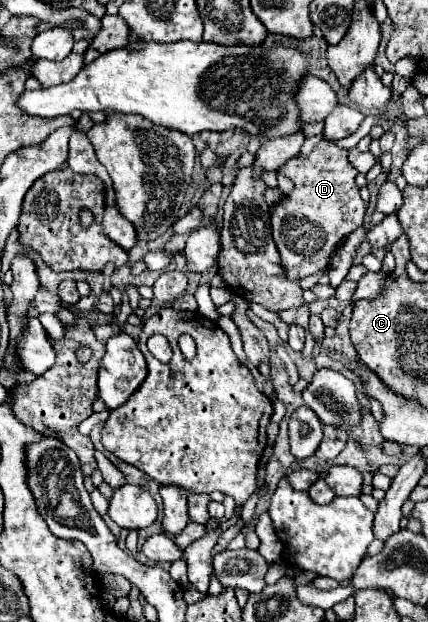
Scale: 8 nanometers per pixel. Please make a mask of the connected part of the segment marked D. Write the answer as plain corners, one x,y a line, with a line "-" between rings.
322,138
310,156
294,156
282,166
282,170
278,170
296,186
292,194
284,196
284,200
272,208
270,218
274,244
280,252
286,278
290,280
300,280
318,270
324,270
330,264
330,254
340,244
340,240
362,226
368,202
360,198
358,186
354,184
354,176
358,172
350,166
346,154
348,152
344,148

